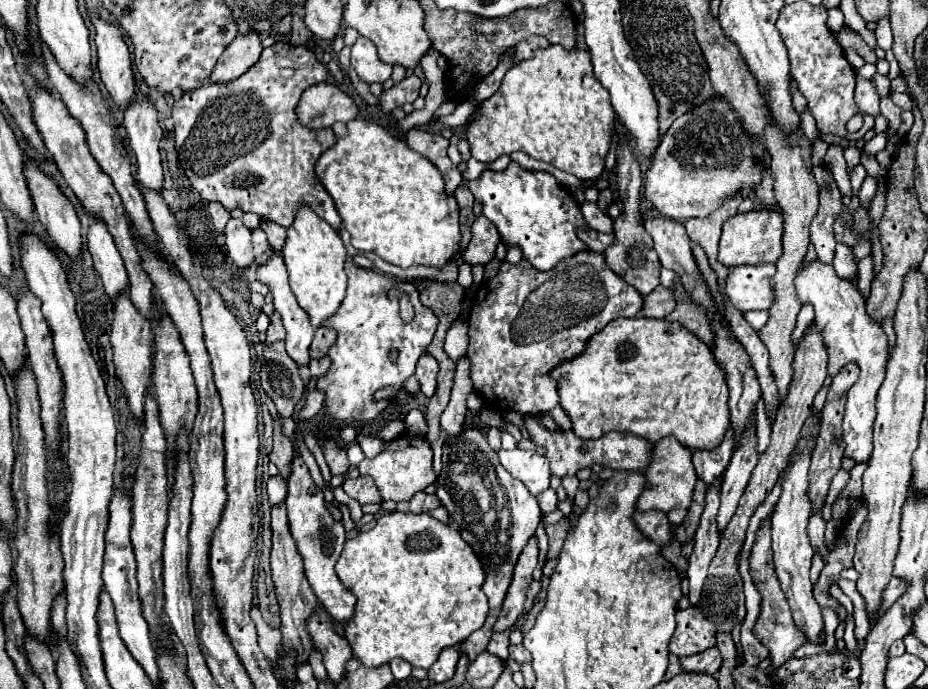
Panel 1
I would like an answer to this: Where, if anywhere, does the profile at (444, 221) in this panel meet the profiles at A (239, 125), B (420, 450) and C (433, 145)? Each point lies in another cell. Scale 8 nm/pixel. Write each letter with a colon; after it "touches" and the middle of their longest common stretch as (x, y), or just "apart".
A: touches (324, 187)
B: apart
C: touches (431, 162)

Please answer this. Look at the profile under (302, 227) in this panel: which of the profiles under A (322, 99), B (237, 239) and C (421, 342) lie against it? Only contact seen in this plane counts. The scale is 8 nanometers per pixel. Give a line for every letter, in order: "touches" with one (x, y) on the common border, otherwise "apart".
A: apart
B: apart
C: touches (345, 291)

